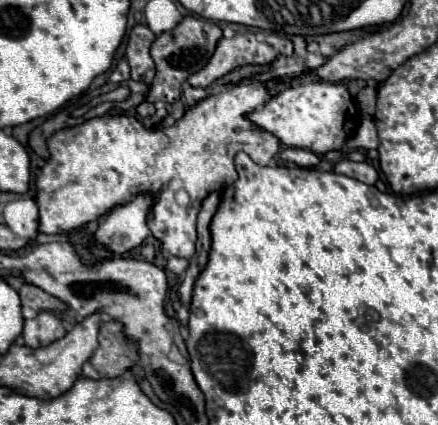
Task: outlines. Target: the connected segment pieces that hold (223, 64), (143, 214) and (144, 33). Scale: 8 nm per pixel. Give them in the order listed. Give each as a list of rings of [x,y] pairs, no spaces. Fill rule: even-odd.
[[[252,32],[236,34],[232,40],[222,38],[210,62],[200,72],[190,76],[186,84],[194,88],[206,88],[214,80],[232,72],[234,68],[250,66],[250,64],[264,66],[264,64],[274,62],[276,58],[278,58],[278,52],[266,42],[258,42]]]
[[[142,192],[132,202],[114,208],[106,220],[98,226],[94,240],[104,244],[114,254],[124,254],[142,244],[142,240],[150,234],[148,228],[148,212],[152,206],[152,194]]]
[[[138,24],[130,32],[130,40],[128,40],[128,48],[126,48],[126,60],[130,64],[132,78],[142,80],[148,86],[152,84],[152,78],[156,74],[154,60],[150,56],[150,46],[152,46],[154,38],[156,36],[150,32],[150,28]]]

